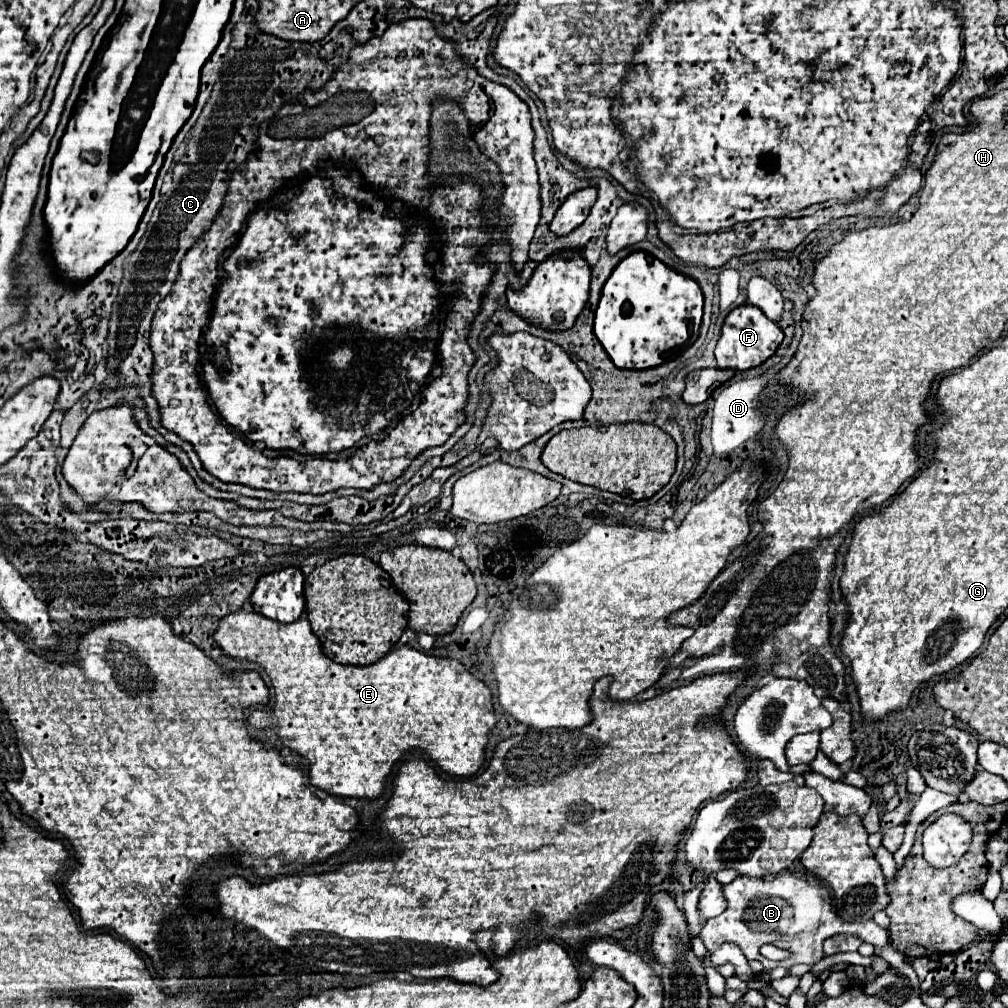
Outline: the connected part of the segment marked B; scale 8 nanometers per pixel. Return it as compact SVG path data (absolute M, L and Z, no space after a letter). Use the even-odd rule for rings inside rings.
M783 871L775 877L735 877L731 883L723 885L723 893L727 899L727 909L705 923L701 931L701 939L709 953L713 953L721 943L735 943L741 947L747 959L757 959L767 969L775 967L791 967L795 963L815 965L825 957L821 943L827 937L837 933L861 937L861 941L871 943L875 947L885 947L889 943L889 935L885 929L877 927L873 921L867 923L847 923L839 919L831 907L831 891L829 887L807 873L791 873ZM763 943L773 943L781 949L789 949L793 955L785 961L769 961L759 953Z

